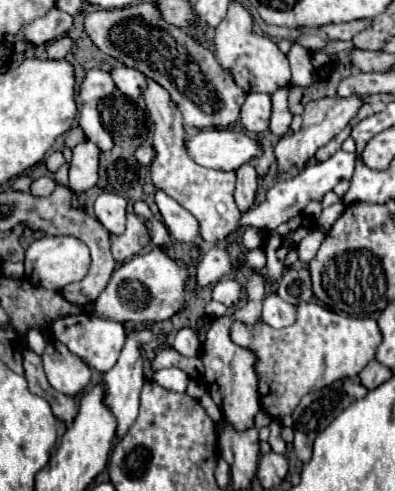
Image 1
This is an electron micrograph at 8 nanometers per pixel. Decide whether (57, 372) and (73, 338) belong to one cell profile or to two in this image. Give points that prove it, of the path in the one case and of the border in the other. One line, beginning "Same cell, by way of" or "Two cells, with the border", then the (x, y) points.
Two cells, with the border (49, 336), (63, 342), (72, 354), (78, 356), (91, 369)

